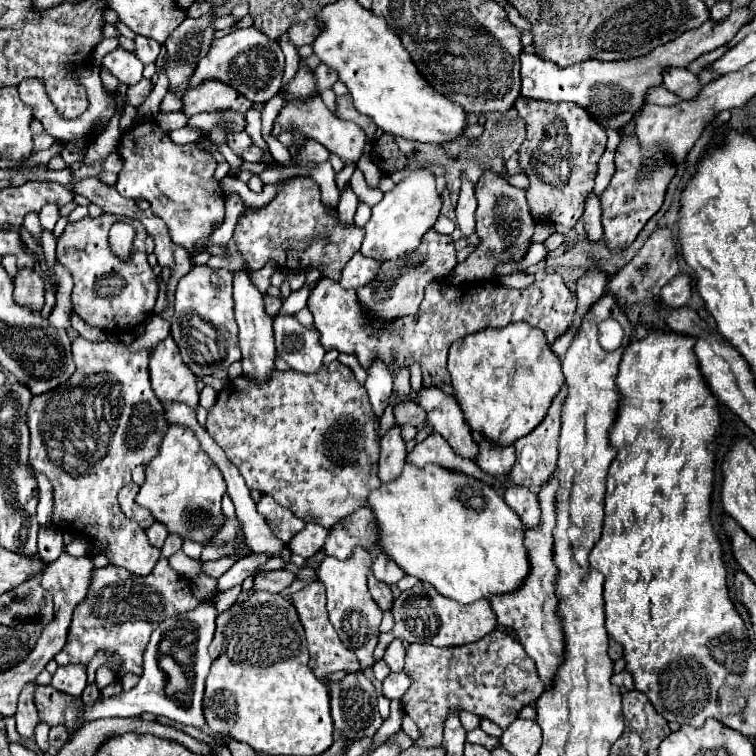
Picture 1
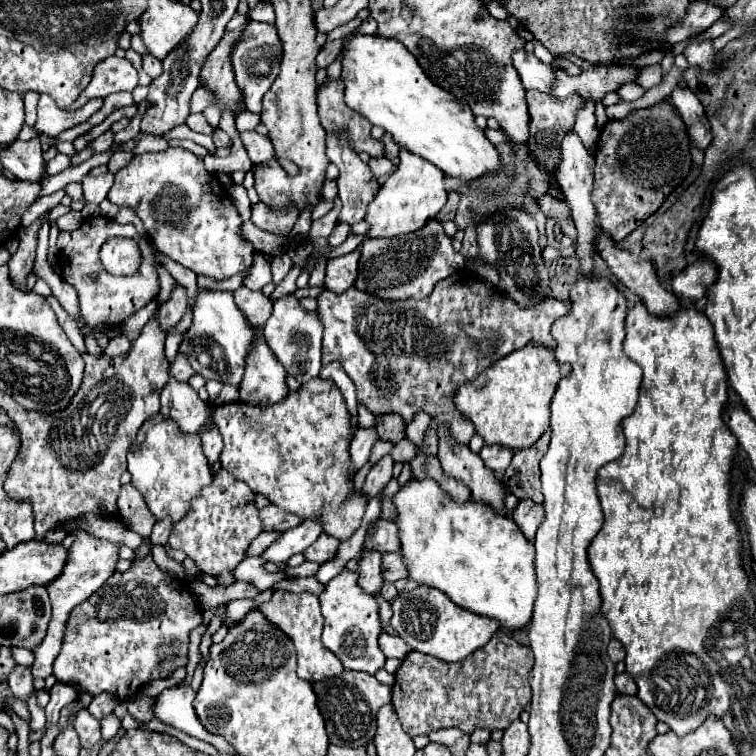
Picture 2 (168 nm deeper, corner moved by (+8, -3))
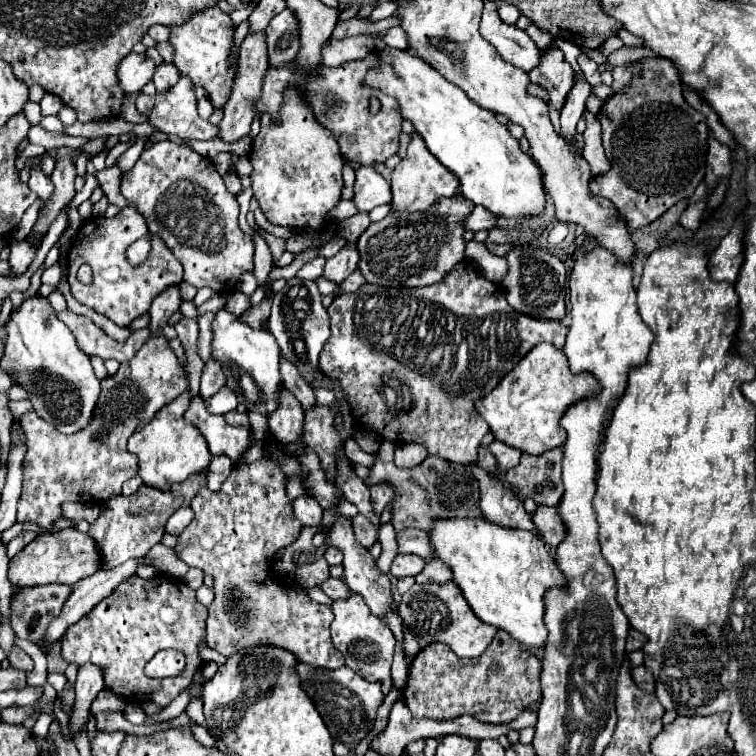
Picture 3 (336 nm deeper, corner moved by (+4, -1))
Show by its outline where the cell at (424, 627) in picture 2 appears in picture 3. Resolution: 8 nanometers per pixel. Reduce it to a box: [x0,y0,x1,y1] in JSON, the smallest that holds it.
[398,581,496,657]

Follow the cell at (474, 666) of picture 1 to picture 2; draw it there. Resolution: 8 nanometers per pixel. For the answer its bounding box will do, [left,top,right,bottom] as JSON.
[392,631,532,737]

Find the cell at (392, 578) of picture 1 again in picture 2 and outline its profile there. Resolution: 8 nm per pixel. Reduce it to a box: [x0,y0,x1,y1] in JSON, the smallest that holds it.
[382,553,408,581]

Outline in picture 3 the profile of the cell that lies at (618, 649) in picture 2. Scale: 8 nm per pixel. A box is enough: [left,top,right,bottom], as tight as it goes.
[626,629,646,653]

